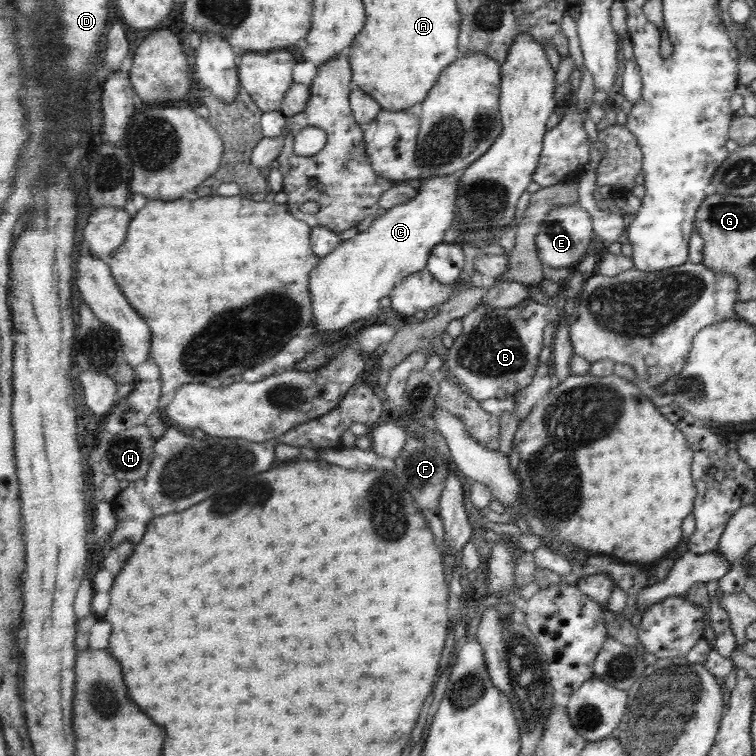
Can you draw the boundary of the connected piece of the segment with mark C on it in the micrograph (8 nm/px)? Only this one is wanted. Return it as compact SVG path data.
M459 175L451 178L451 182L445 180L445 177L422 179L421 181L422 186L420 186L421 194L419 198L416 198L413 202L406 205L388 209L385 215L382 215L380 218L374 220L374 223L372 223L366 232L360 232L352 239L343 240L342 244L336 248L336 250L333 250L328 256L326 256L326 258L321 259L321 265L313 271L310 283L310 290L313 291L314 296L315 326L313 331L319 334L324 334L324 336L333 336L338 339L338 335L342 332L342 330L346 330L346 328L350 328L350 326L358 324L360 320L370 320L370 318L378 316L378 314L383 312L382 298L386 298L386 296L392 297L394 289L396 289L398 285L404 283L410 276L412 276L412 274L417 274L418 272L421 272L429 267L434 247L441 245L442 242L446 242L444 241L446 240L446 232L448 232L448 230L456 224L456 217L458 217L458 194L460 194L462 186L460 186Z

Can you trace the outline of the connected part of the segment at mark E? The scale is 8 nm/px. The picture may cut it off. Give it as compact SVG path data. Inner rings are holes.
M578 204L555 207L542 220L536 235L536 246L539 259L553 269L574 269L591 250L591 240L595 235L592 229L592 218Z

